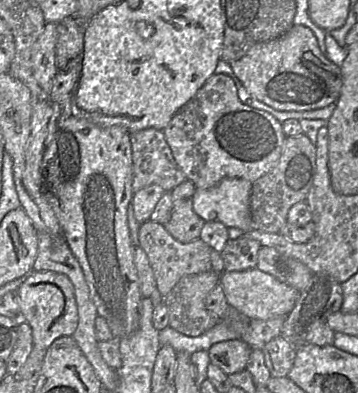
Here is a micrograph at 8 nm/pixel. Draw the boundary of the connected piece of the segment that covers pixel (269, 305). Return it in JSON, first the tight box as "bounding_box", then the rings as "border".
{"bounding_box":[218,267,298,320],"border":[[[256,267],[245,271],[224,271],[220,274],[218,285],[223,289],[230,307],[254,319],[269,320],[286,316],[293,309],[298,297],[296,289]]]}

